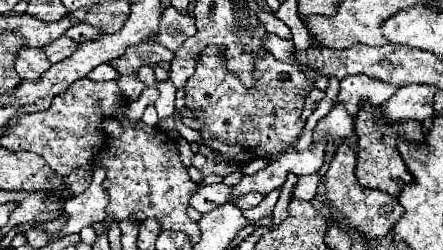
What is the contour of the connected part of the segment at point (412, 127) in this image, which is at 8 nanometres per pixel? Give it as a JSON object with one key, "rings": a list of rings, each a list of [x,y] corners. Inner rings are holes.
{"rings":[[[362,105],[360,113],[356,115],[356,135],[358,135],[358,165],[356,165],[356,177],[362,187],[368,189],[380,189],[392,197],[398,197],[402,187],[412,183],[410,171],[404,167],[402,155],[398,151],[398,139],[410,141],[410,143],[420,143],[424,141],[422,125],[416,121],[406,121],[404,125],[380,125],[376,121],[376,107]]]}

